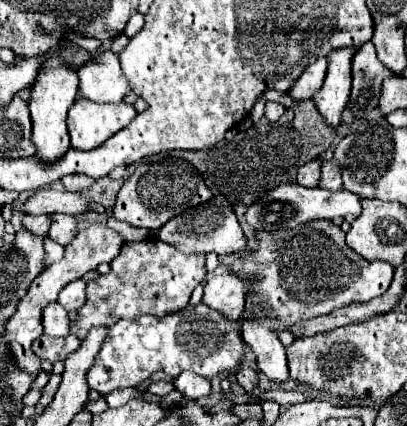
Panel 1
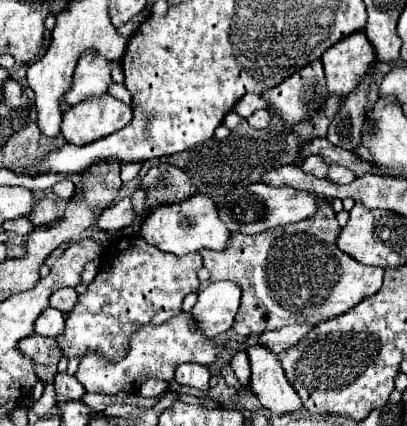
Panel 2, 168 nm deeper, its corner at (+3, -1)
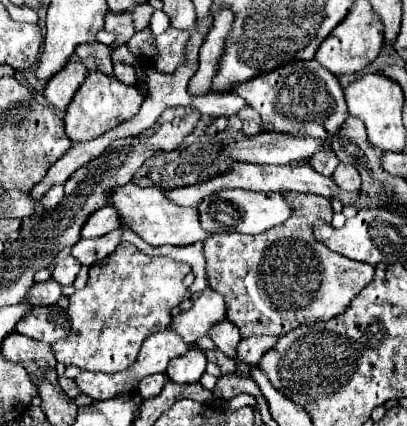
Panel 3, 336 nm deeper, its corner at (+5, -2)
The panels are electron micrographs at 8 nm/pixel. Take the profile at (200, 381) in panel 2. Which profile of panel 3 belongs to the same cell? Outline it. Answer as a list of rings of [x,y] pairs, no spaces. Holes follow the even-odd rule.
[[[192,347],[190,355],[182,355],[178,359],[172,359],[166,375],[174,381],[174,383],[198,383],[200,377],[206,371],[206,357],[204,353],[200,353],[198,349]]]

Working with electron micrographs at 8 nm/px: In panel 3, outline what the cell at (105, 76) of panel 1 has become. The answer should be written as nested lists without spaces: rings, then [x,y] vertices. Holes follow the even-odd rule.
[[[70,61],[58,75],[54,75],[54,79],[50,79],[50,83],[44,89],[44,97],[56,109],[66,111],[68,103],[72,101],[74,93],[78,91],[86,77],[88,77],[86,65],[82,61]]]

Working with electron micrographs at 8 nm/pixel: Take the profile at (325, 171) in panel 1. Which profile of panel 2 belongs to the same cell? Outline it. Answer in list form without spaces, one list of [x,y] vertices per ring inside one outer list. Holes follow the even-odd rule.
[[[332,164],[330,170],[328,170],[328,180],[332,180],[334,184],[348,184],[348,182],[354,182],[354,172],[344,168],[344,166],[338,166],[338,164]]]

